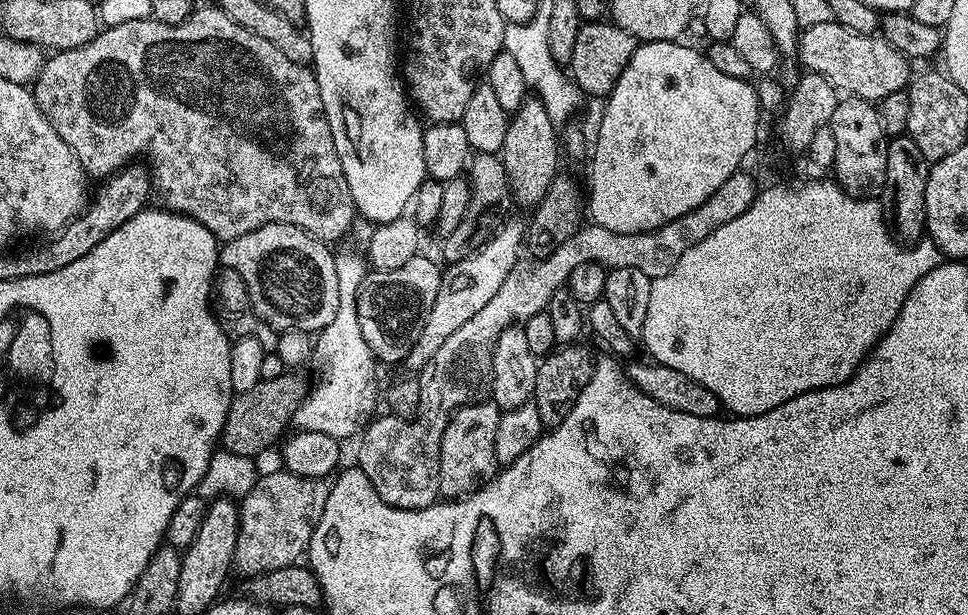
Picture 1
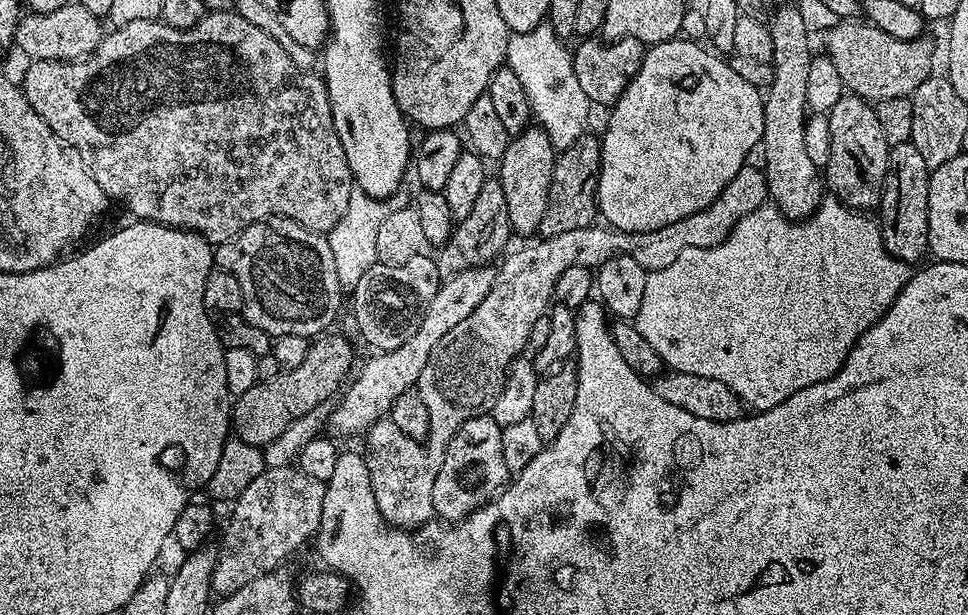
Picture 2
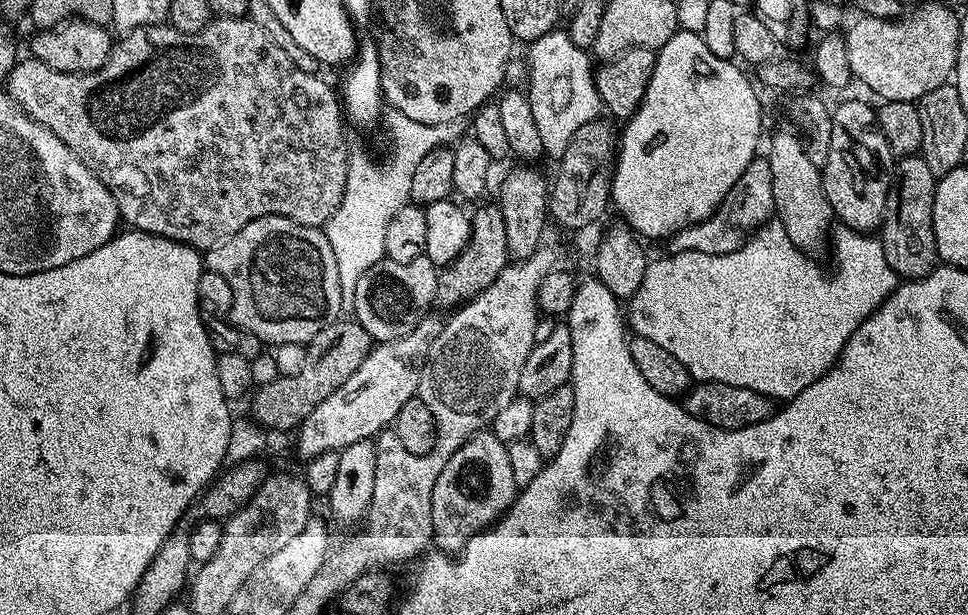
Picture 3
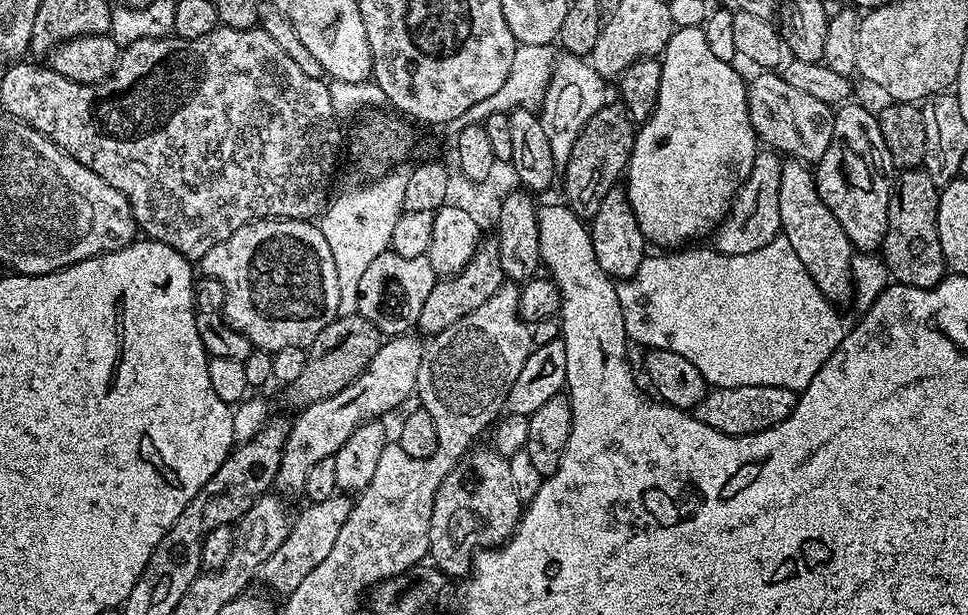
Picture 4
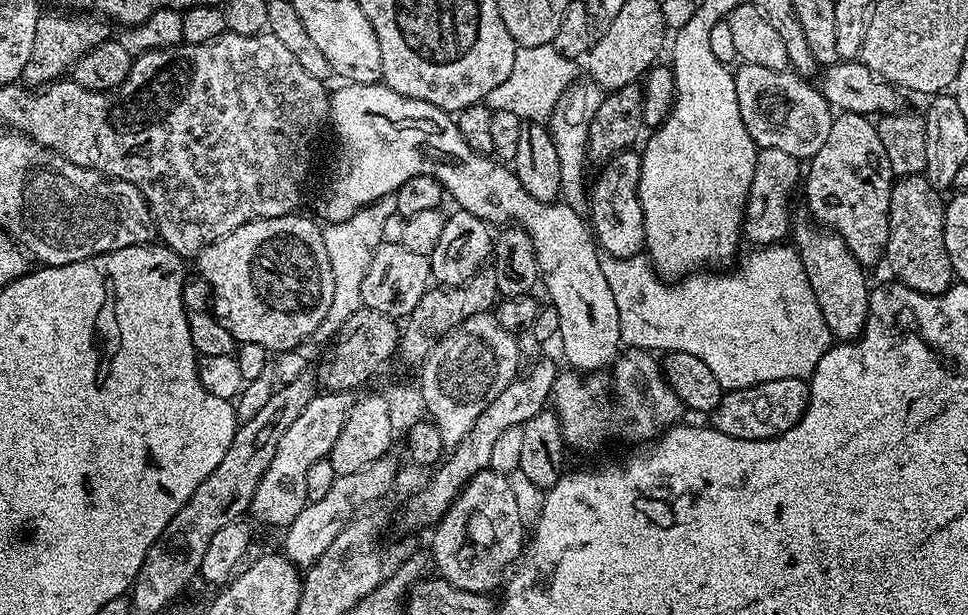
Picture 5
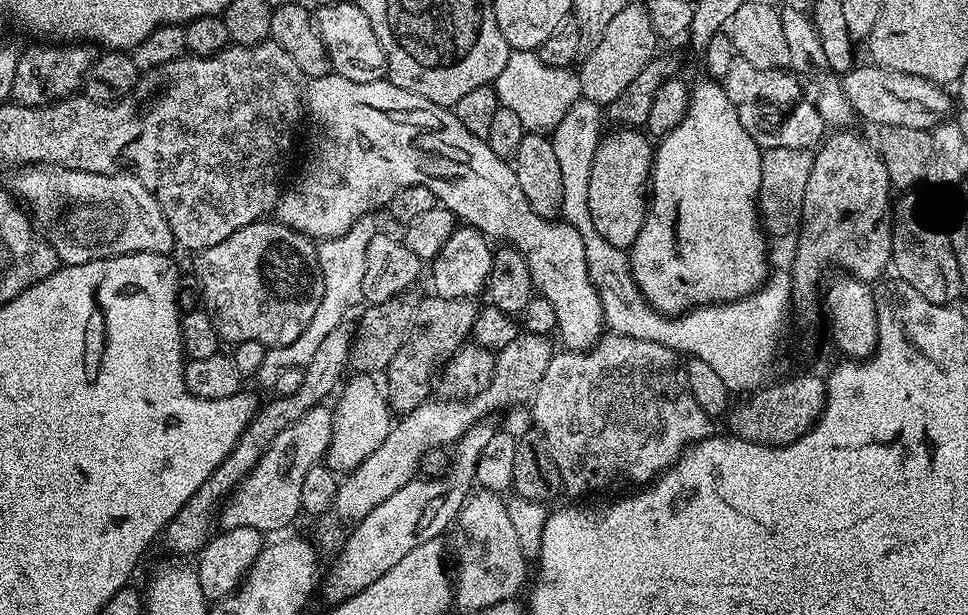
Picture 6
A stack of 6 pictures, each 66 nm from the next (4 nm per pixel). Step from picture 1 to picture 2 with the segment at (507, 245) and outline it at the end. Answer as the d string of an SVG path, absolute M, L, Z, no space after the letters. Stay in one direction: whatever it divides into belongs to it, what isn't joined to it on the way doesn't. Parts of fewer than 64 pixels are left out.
M485 266L483 268L467 268L462 274L443 281L438 294L434 294L434 299L430 301L430 306L426 306L422 326L418 326L414 338L402 342L402 346L398 346L398 350L372 354L372 357L361 366L356 381L354 378L343 389L342 395L339 397L340 405L332 412L332 428L337 432L335 435L337 437L356 436L359 432L374 427L383 416L385 419L392 411L394 400L406 390L419 385L420 375L426 367L426 358L430 358L434 346L438 346L438 342L442 342L442 334L450 334L450 330L454 330L454 326L458 326L458 322L470 318L470 314L474 314L474 310L478 310L478 302L482 302L482 298L486 298L486 294L490 294L490 286L494 286L495 277L496 268Z

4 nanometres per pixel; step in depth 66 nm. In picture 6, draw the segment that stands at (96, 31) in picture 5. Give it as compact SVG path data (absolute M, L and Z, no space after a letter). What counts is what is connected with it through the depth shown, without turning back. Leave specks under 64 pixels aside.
M32 42L28 49L20 52L18 70L14 70L14 90L11 99L22 106L37 108L65 100L67 96L75 96L84 87L88 72L98 55L97 45L91 42Z

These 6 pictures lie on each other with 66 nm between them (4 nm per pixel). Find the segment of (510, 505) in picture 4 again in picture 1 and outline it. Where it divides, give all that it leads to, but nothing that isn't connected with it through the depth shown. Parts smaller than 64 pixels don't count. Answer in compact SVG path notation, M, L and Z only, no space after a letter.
M484 398L457 408L449 416L448 425L440 439L438 482L441 497L467 498L472 492L477 492L484 484L492 481L498 471L496 435L501 415L501 408L493 404L491 399Z

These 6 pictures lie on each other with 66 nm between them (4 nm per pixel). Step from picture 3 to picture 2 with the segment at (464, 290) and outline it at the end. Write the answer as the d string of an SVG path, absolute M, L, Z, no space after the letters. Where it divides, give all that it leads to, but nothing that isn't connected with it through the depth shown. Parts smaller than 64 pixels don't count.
M489 178L484 181L470 214L466 214L466 218L453 227L452 235L439 249L440 256L435 257L441 281L454 278L467 268L483 268L491 265L509 247L508 239L513 239L513 236L510 214L506 214L506 194L502 194L499 179Z

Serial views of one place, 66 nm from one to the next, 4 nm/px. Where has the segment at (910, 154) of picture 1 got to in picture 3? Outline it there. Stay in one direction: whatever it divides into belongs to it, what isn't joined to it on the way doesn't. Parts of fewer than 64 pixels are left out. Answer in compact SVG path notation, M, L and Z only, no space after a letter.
M923 155L901 156L895 161L892 185L886 198L884 223L878 229L878 239L886 262L905 281L920 280L938 266L934 242L934 194L938 177L926 166Z

